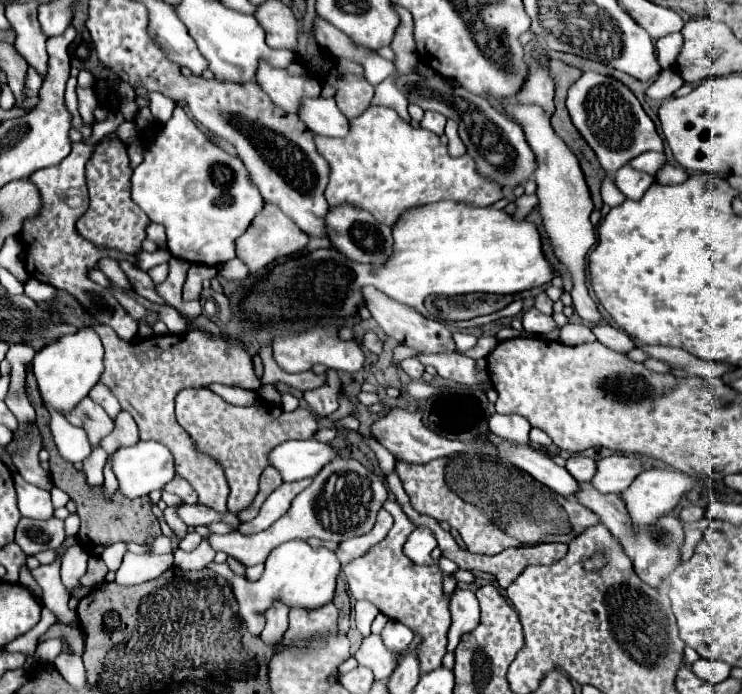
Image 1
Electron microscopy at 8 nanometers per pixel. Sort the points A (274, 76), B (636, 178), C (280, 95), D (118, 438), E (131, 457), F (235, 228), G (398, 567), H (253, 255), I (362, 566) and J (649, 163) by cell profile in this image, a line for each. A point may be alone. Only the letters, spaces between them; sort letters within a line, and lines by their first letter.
A C
B
D
E
F
G I
H
J

